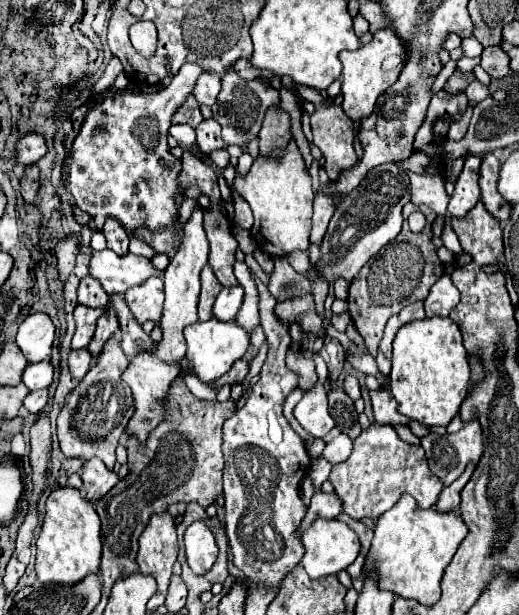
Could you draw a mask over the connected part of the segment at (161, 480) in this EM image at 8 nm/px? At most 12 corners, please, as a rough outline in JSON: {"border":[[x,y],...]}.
{"border":[[172,381],[128,475],[96,501],[102,593],[138,571],[138,537],[172,503],[222,493],[234,401]]}

